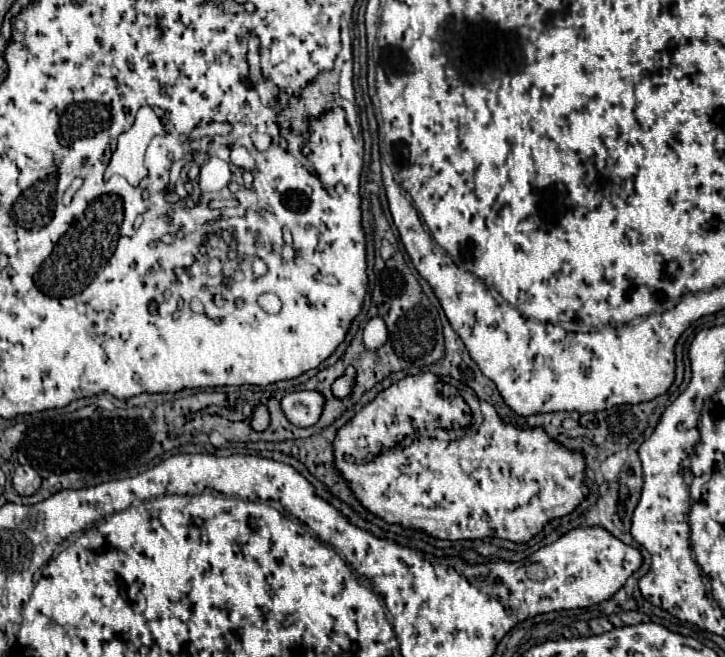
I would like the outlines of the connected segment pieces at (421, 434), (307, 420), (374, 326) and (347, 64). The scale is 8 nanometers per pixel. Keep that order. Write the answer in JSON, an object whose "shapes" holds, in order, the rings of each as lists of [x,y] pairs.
{"shapes":[[[[421,372],[415,376],[407,376],[403,380],[399,380],[397,384],[389,386],[387,390],[379,392],[375,396],[373,402],[369,402],[367,406],[363,406],[361,412],[357,412],[353,416],[351,422],[347,422],[335,438],[335,464],[337,470],[343,474],[343,478],[347,478],[351,482],[351,490],[355,492],[355,496],[361,500],[361,504],[371,510],[373,514],[377,514],[379,518],[383,518],[385,522],[391,524],[401,524],[403,528],[419,528],[425,530],[427,534],[435,536],[435,538],[443,538],[443,540],[463,540],[463,538],[487,538],[487,536],[497,536],[497,538],[505,538],[511,542],[527,542],[531,540],[551,518],[559,518],[569,514],[571,510],[577,508],[577,504],[587,496],[587,486],[583,484],[585,478],[585,462],[583,462],[583,454],[575,454],[575,450],[563,450],[563,446],[559,446],[557,442],[551,442],[551,438],[535,428],[535,430],[515,430],[515,426],[507,426],[495,412],[495,408],[491,404],[487,404],[487,412],[483,412],[483,422],[477,428],[475,436],[463,436],[463,438],[437,438],[437,430],[455,430],[455,428],[467,428],[471,424],[471,410],[469,406],[459,398],[459,392],[455,386],[451,386],[449,382],[437,378],[431,372]]],[[[293,392],[281,400],[285,418],[299,428],[313,426],[321,416],[323,404],[325,400],[319,392]]],[[[371,318],[363,330],[363,344],[367,350],[379,350],[387,340],[387,326],[383,318]]],[[[347,60],[343,63],[337,84],[338,92],[341,98],[345,98],[345,100],[355,101],[352,60]]]]}

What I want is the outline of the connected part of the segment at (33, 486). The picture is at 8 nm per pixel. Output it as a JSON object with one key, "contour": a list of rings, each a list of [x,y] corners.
{"contour":[[[17,466],[13,474],[13,488],[21,496],[31,496],[39,490],[41,486],[41,476],[31,468],[31,466]]]}

